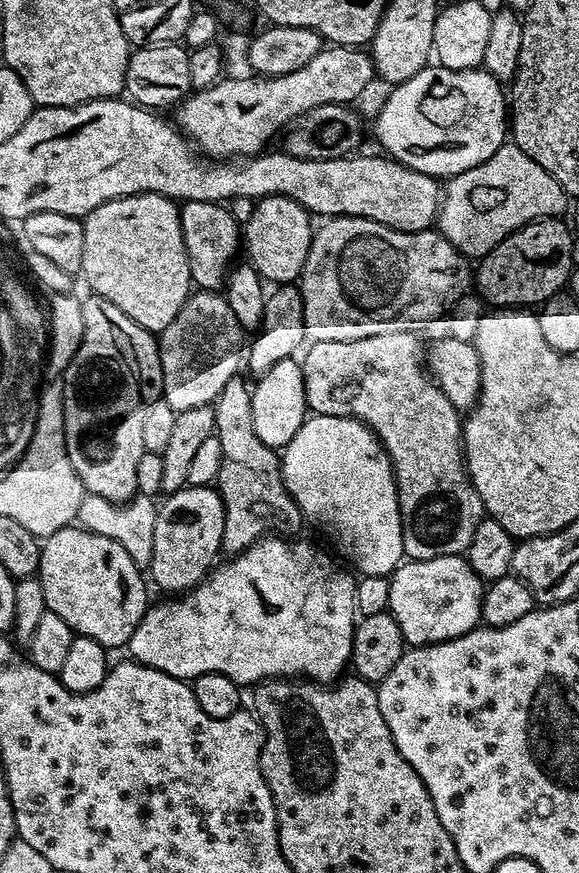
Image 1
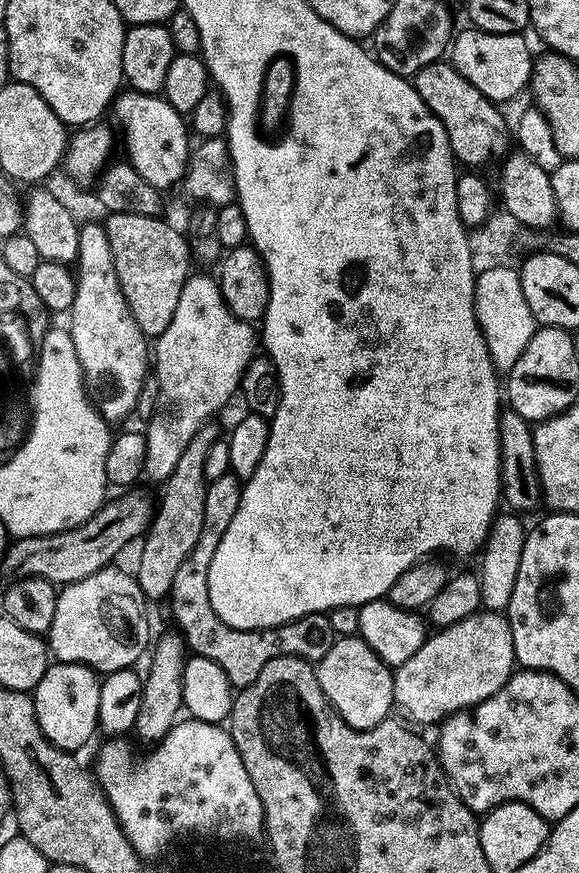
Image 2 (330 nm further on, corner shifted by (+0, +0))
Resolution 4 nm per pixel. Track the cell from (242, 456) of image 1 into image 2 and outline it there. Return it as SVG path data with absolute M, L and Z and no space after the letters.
M231 470L222 474L222 478L209 480L206 490L206 514L202 517L202 534L198 534L198 543L195 544L194 550L186 554L181 568L176 571L170 593L172 616L177 624L175 627L179 635L184 637L187 651L216 662L226 674L232 688L236 690L250 686L250 682L254 682L254 678L262 674L262 666L266 666L270 658L300 656L309 662L319 662L338 638L334 626L330 626L327 615L323 612L303 616L278 628L258 628L255 632L243 632L226 626L226 622L222 622L222 618L214 614L208 593L210 558L214 558L214 550L218 550L222 534L226 534L226 529L230 527L230 518L234 518L234 513L238 511L241 491L242 481Z

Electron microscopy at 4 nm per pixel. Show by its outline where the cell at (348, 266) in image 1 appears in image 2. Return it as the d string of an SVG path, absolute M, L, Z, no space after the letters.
M196 274L189 275L188 281L182 286L182 294L178 294L178 306L174 310L174 318L170 318L170 326L166 326L166 330L162 330L160 336L155 337L154 340L154 380L156 376L156 388L160 393L156 396L156 409L152 412L152 417L148 420L148 428L144 432L146 438L146 462L144 463L143 479L156 480L162 482L166 478L170 478L170 474L174 471L174 465L178 463L179 456L182 455L182 450L186 450L186 446L190 442L190 438L194 438L194 434L198 434L198 430L206 423L213 419L212 415L215 414L219 408L224 408L228 404L228 399L231 396L237 395L240 387L240 379L246 370L246 366L252 361L252 357L257 355L258 352L258 332L256 332L251 323L247 320L240 320L232 313L226 306L226 302L220 293L219 283L215 279L212 280L208 276L196 276Z

